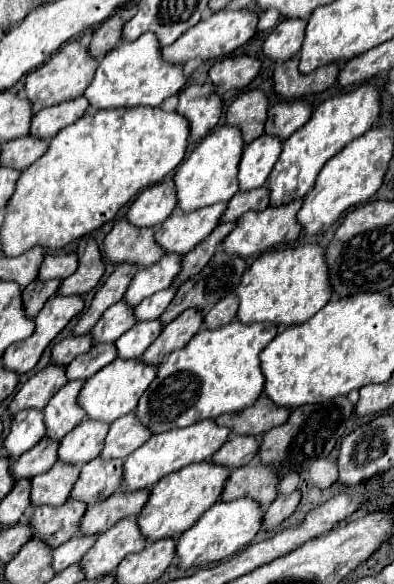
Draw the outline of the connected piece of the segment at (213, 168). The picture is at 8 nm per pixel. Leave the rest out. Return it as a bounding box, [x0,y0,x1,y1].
[176,125,244,211]

